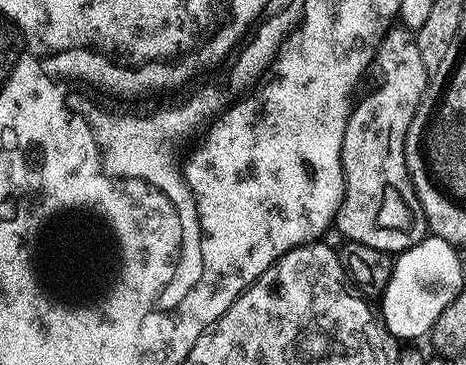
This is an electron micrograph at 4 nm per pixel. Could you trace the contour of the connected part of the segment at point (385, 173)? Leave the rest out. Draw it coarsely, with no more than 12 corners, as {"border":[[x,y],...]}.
{"border":[[415,32],[379,43],[387,76],[354,104],[334,226],[400,253],[428,234],[405,163],[428,83]]}

